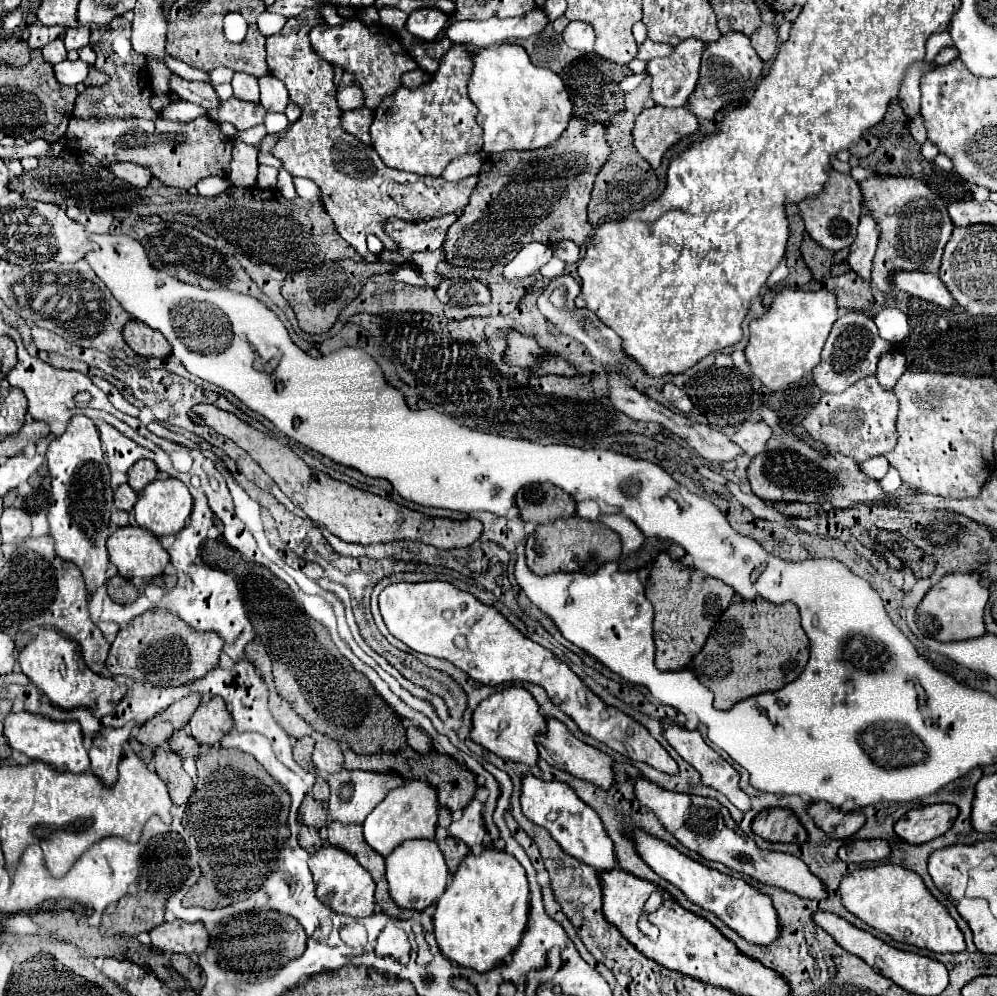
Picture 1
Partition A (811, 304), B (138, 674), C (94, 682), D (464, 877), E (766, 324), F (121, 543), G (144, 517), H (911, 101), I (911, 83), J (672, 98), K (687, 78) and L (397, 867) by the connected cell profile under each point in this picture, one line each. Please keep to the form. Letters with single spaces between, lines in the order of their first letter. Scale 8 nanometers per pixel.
A E
B
C
D
F
G
H I
J K
L

